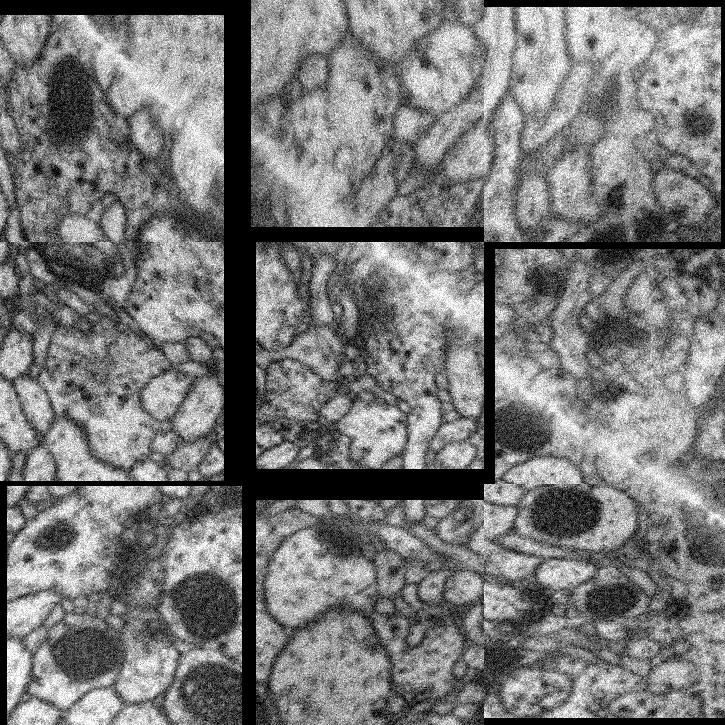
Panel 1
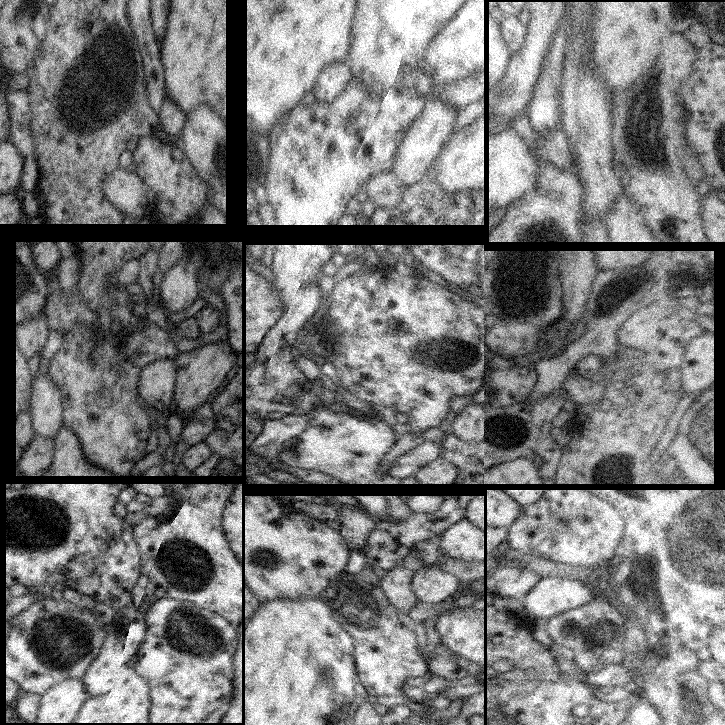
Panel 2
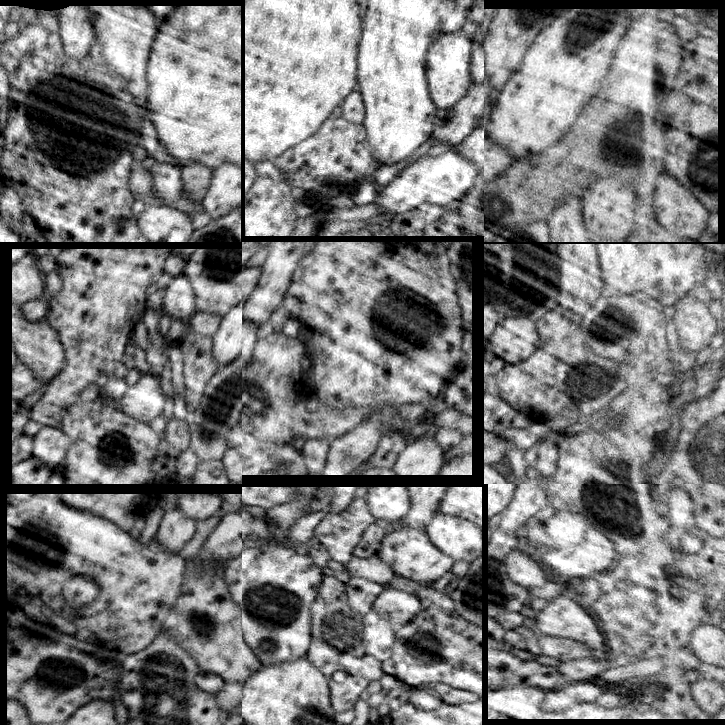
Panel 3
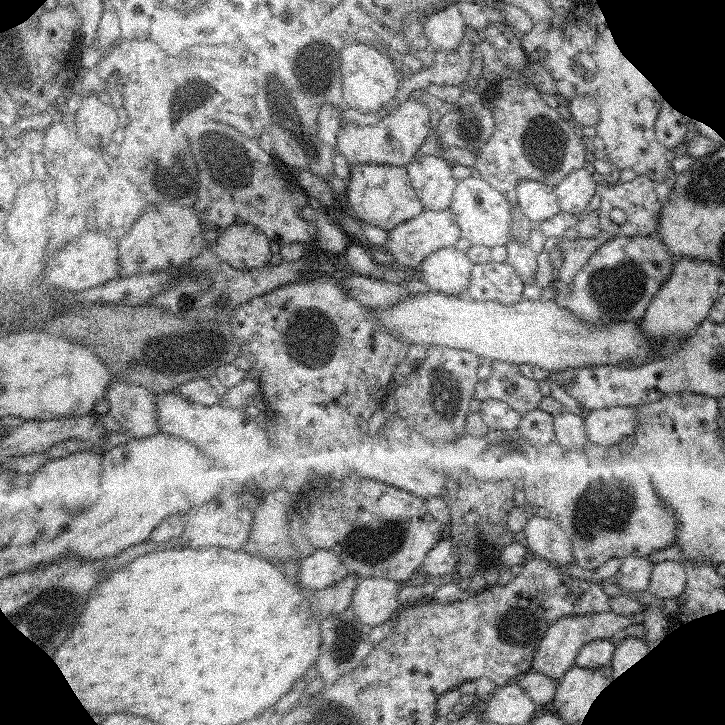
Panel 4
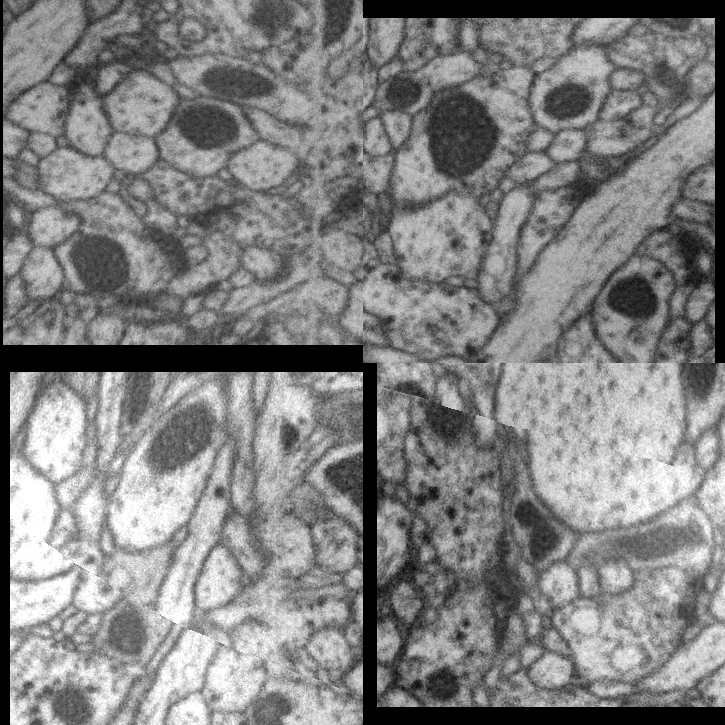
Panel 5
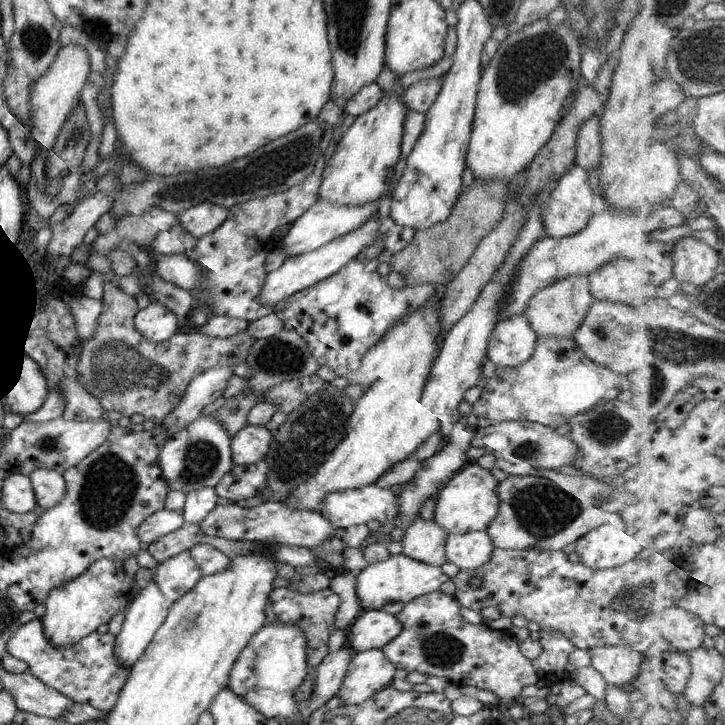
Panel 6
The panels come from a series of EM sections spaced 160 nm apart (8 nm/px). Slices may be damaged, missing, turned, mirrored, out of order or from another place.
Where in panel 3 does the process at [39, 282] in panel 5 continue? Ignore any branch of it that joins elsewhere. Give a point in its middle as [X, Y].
[378, 635]

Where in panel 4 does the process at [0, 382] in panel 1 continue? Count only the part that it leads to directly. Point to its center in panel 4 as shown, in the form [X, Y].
[583, 697]

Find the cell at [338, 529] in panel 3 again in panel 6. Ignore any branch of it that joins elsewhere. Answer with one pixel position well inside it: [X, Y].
[271, 523]

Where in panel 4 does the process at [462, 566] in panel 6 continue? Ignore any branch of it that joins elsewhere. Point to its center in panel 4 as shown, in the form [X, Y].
[434, 185]

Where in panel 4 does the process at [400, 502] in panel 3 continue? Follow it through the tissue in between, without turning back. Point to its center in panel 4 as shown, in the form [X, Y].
[448, 271]

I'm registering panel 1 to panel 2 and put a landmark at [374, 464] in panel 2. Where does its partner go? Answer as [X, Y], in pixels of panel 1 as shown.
[399, 464]

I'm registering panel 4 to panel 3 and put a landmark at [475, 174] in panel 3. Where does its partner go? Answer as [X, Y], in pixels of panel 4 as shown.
[145, 377]

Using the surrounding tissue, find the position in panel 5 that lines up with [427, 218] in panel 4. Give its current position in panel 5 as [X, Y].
[104, 123]

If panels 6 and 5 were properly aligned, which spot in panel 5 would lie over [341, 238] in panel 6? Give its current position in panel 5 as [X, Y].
[21, 624]

